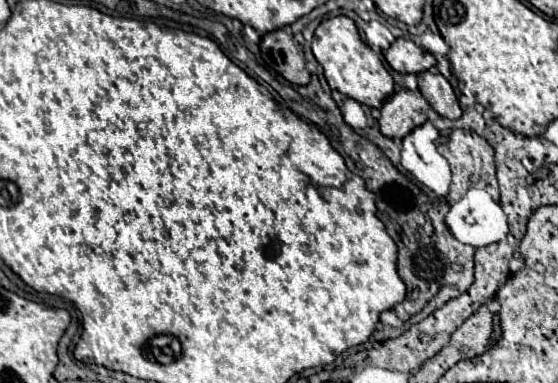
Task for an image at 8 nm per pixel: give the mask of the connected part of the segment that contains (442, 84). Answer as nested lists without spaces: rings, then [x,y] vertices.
[[[421,72],[417,74],[419,90],[429,102],[429,106],[439,112],[445,118],[461,118],[461,106],[459,100],[451,88],[451,84],[441,76],[433,72]]]

